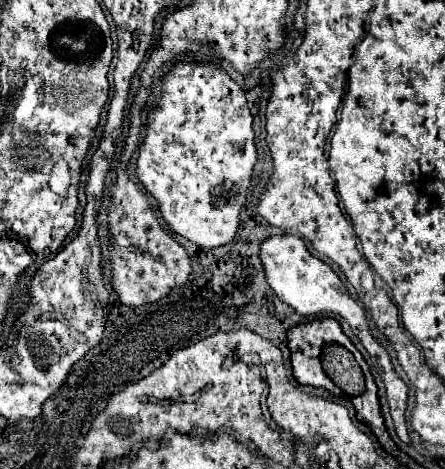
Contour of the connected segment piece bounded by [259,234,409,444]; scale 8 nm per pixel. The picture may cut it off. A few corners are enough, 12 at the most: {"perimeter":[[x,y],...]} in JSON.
{"perimeter":[[295,234],[269,236],[259,258],[275,294],[303,316],[347,320],[381,366],[397,436],[407,386],[371,336],[363,308]]}

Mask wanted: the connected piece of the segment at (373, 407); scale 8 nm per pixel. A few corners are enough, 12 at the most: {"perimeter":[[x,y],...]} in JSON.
{"perimeter":[[377,392],[355,396],[357,420],[373,428],[383,424]]}

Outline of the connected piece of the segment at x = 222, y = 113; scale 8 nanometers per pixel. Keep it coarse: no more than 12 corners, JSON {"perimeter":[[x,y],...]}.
{"perimeter":[[183,60],[135,176],[199,248],[235,238],[257,162],[245,92]]}

